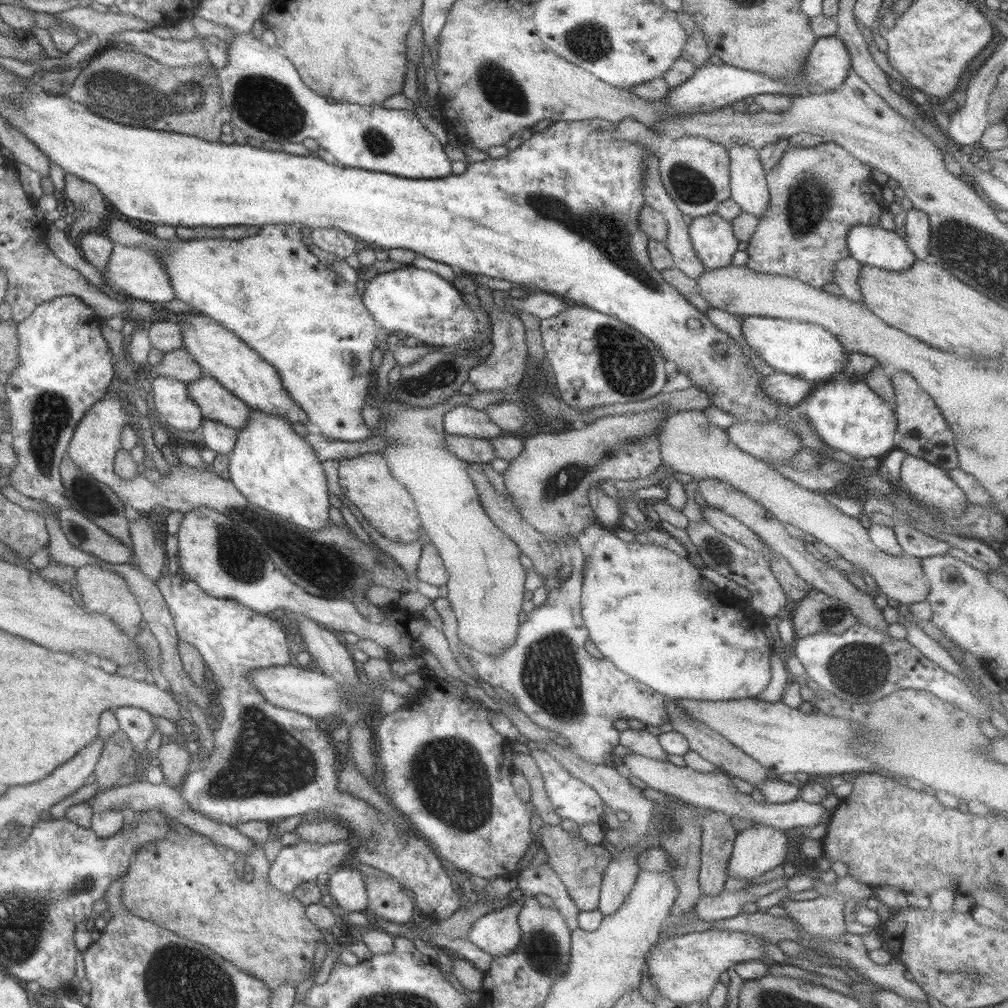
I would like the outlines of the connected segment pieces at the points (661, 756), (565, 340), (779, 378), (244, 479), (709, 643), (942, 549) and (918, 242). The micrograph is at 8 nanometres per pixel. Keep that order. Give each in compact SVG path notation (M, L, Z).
M626 728L619 732L619 744L624 748L654 760L668 761L668 753L660 746L659 739L644 729Z
M572 303L556 316L541 319L540 332L545 357L554 370L560 398L580 412L611 404L646 400L660 393L667 382L664 369L667 360L658 352L655 344L613 316Z
M780 371L764 376L761 387L773 401L786 403L790 407L797 407L799 402L810 396L817 385L812 381L804 380L799 376L786 374Z
M252 409L248 424L238 431L237 441L229 454L229 473L234 486L251 503L265 508L273 515L282 516L299 527L308 528L311 531L324 528L331 521L328 513L331 506L328 499L330 493L322 461L307 440L292 428L292 424L286 417Z
M601 526L601 529L604 533L598 538L591 555L586 559L586 565L589 567L583 579L581 611L584 624L586 624L586 629L589 632L589 639L598 647L604 659L610 660L610 663L613 663L621 672L646 684L670 700L689 699L714 702L742 700L756 698L766 690L772 678L770 656L774 654L774 648L763 632L766 624L764 616L752 609L748 600L737 597L733 593L714 585L712 581L700 575L700 568L692 565L688 558L682 558L675 552L656 544L640 544L636 540L630 543L625 542L611 528Z
M905 522L896 523L893 529L903 554L914 558L923 559L930 556L946 555L950 548L954 548L942 539L928 536Z
M912 208L906 214L905 241L917 260L930 260L930 220L920 209Z

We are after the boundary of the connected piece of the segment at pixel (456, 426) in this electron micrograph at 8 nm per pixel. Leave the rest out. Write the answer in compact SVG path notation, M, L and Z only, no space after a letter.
M465 404L454 405L446 412L444 429L446 434L479 439L491 439L504 434L502 428L490 420L486 410Z

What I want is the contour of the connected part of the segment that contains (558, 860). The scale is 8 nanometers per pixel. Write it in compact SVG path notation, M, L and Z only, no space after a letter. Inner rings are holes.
M542 824L540 846L547 853L551 867L565 884L576 907L583 912L599 910L602 881L613 856L605 843L590 844L579 833L574 835L575 837L572 837L572 833L567 831L566 825Z

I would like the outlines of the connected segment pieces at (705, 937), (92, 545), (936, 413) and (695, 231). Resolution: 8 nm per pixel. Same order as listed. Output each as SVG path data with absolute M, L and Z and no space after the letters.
M710 928L659 940L645 958L645 966L648 966L651 982L664 998L684 1004L696 1000L704 1003L715 990L723 972L739 962L762 958L765 943L770 942L753 934Z
M61 508L57 512L59 526L68 542L110 564L124 564L132 556L133 547L116 540L84 514L72 508Z
M895 372L891 376L891 383L895 394L897 432L902 435L902 440L897 446L912 456L935 464L938 468L944 470L959 468L959 451L955 435L934 399L920 388L909 372Z
M718 214L694 217L689 225L689 235L700 260L708 270L732 265L732 255L736 252L740 241L734 234L731 222L722 220Z

